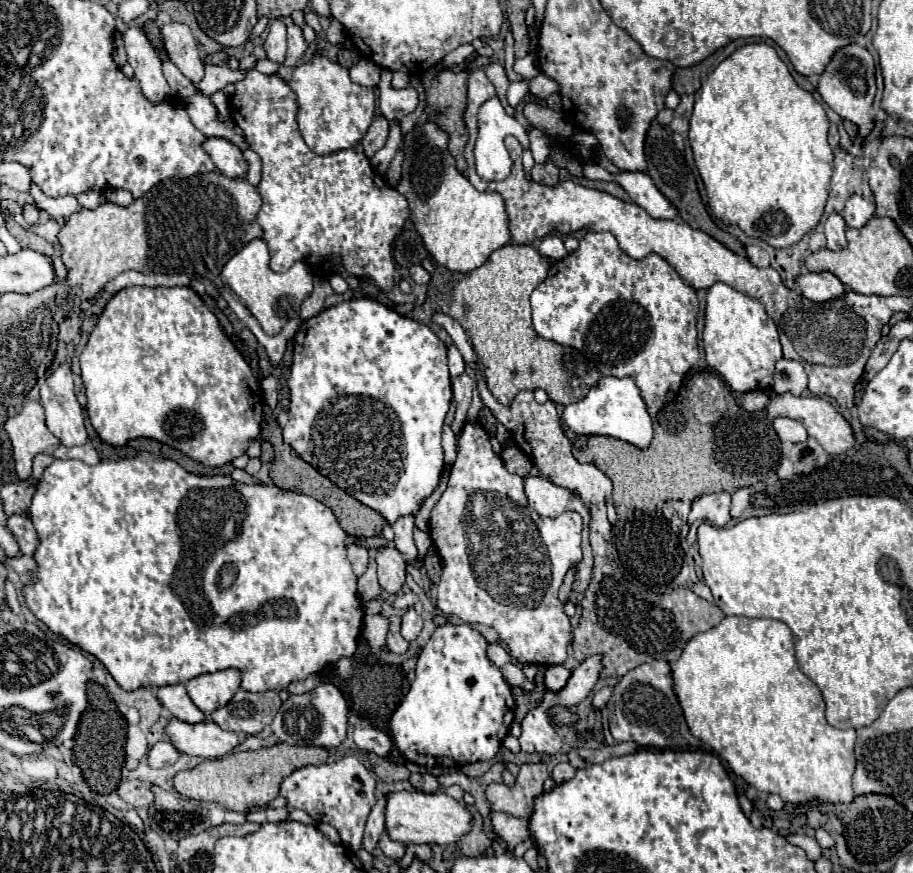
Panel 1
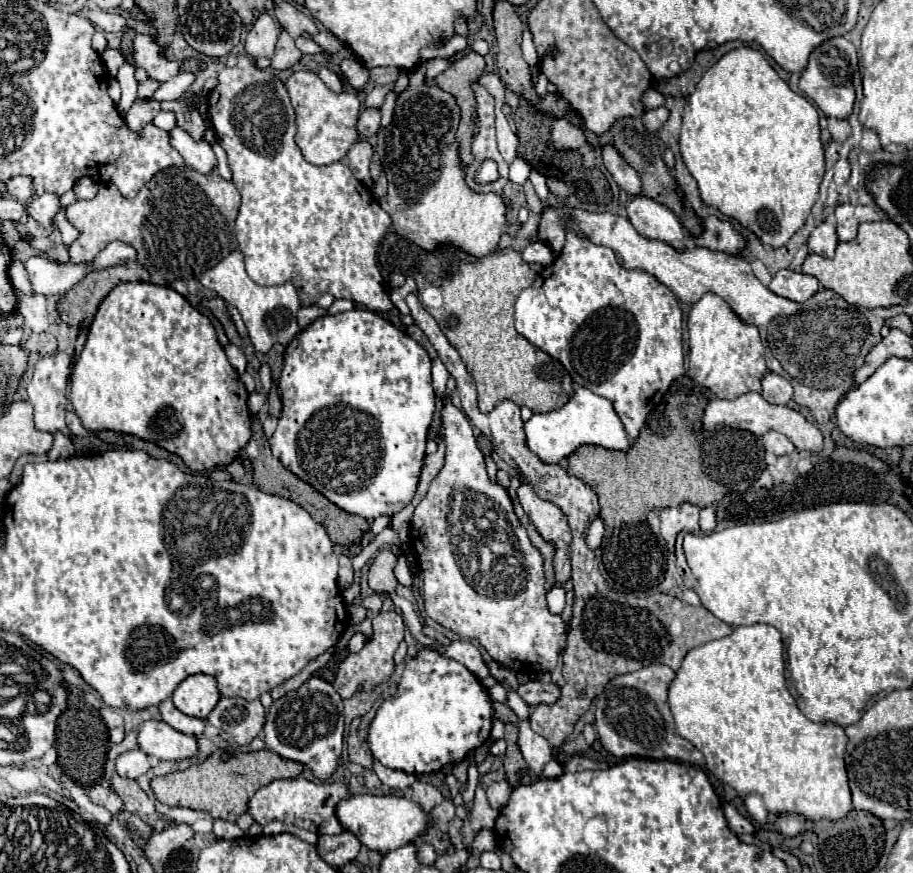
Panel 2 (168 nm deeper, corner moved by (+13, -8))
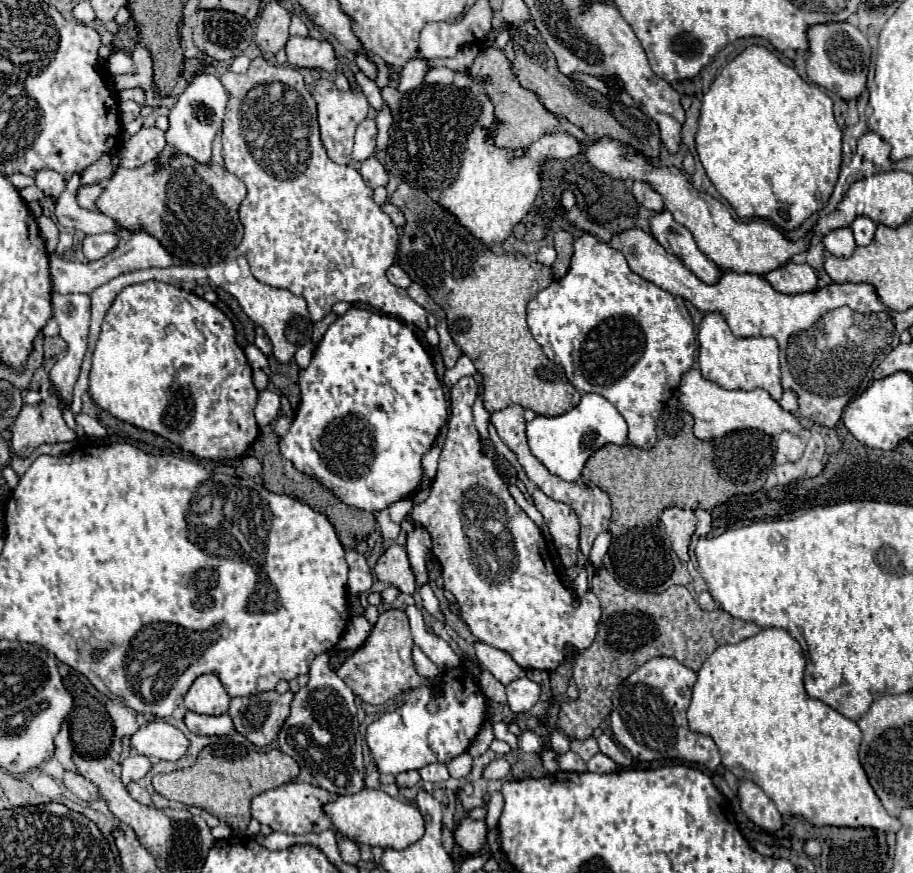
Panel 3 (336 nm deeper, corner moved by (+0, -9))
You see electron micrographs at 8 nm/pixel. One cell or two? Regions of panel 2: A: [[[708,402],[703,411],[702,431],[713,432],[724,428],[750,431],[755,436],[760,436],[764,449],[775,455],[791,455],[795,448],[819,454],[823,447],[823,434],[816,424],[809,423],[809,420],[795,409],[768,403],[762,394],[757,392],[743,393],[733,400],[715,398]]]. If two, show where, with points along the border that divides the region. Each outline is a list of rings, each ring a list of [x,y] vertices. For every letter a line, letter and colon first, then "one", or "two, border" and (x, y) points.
A: two, border (761, 437), (769, 430), (777, 430), (796, 447)

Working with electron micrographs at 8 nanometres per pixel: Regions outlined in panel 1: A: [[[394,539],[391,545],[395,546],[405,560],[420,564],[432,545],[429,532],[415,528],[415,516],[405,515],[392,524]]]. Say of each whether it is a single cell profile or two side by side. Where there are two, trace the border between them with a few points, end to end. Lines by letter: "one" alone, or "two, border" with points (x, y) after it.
A: two, border (415, 528), (412, 538), (416, 548), (416, 561)

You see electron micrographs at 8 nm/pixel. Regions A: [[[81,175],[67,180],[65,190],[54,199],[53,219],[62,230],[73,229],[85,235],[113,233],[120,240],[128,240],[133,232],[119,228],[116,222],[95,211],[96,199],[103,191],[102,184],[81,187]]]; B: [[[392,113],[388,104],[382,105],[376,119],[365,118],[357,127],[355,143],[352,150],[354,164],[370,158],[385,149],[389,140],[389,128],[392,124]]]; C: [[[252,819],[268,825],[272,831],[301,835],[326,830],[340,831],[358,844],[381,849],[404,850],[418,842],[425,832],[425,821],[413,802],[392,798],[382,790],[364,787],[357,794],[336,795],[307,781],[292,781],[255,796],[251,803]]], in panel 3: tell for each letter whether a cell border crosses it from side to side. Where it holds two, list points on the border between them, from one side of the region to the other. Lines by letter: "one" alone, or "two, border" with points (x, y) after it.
A: two, border (80, 187), (76, 193), (77, 201), (84, 207), (94, 210)
B: two, border (375, 119), (377, 134), (374, 151), (376, 153)
C: two, border (338, 795), (333, 801), (330, 801), (322, 808), (331, 819), (334, 829)

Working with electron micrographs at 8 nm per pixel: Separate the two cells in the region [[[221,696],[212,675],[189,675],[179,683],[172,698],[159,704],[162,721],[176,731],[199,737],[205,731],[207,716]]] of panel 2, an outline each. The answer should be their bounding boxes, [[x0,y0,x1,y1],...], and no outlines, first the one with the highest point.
[[172,674,221,720],[158,698,206,737]]

